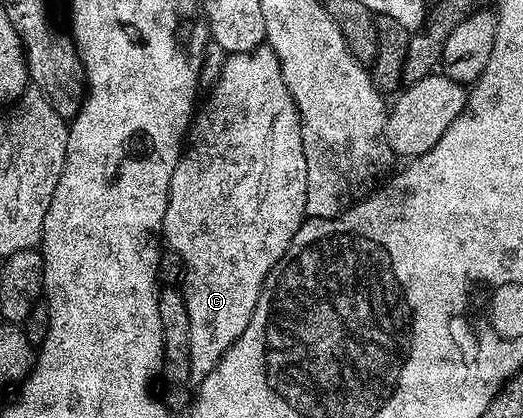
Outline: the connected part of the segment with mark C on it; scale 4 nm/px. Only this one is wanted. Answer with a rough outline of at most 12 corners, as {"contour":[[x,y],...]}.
{"contour":[[276,51],[227,56],[172,171],[192,382],[307,220]]}

